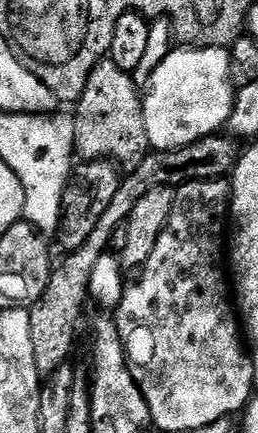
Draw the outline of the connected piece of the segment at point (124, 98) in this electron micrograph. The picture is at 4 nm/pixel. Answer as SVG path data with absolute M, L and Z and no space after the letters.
M110 57L103 59L89 73L89 85L74 104L75 153L80 160L106 159L124 172L133 170L152 150L149 133L145 133L145 117L140 88L132 72L117 69Z

